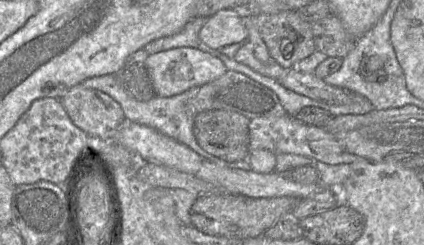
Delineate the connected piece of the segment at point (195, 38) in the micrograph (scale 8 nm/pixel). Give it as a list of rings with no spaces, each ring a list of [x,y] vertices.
[[[204,17],[193,18],[180,32],[153,40],[146,44],[143,49],[149,55],[182,47],[192,47],[202,50],[205,45],[202,44],[199,38],[199,32],[206,19]]]

